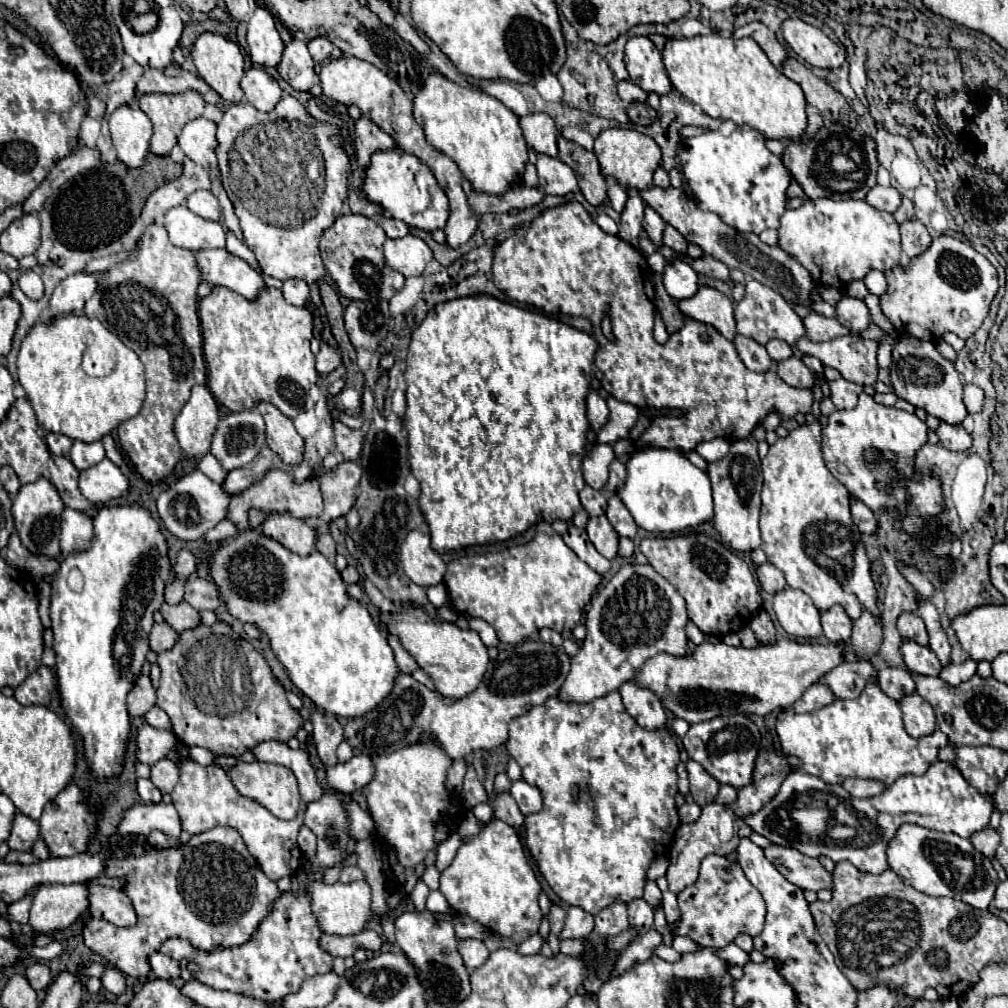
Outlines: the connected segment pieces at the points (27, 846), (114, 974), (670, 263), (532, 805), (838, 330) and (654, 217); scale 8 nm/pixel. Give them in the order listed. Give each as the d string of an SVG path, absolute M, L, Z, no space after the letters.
M17 812L13 820L13 828L11 828L11 838L7 842L9 848L29 852L37 838L39 838L39 824L33 818Z
M107 968L101 980L103 980L105 990L109 990L109 992L113 992L113 994L117 994L117 996L127 990L125 974L123 974L121 970L117 970L117 968Z
M675 258L675 260L667 260L665 262L665 272L663 272L663 284L665 290L669 292L669 296L673 300L681 300L681 298L691 298L697 290L697 272L685 264L683 260Z
M515 780L511 782L509 794L515 798L519 810L529 816L535 814L543 808L543 800L541 800L541 792L535 786L529 786L525 780Z
M809 312L809 316L803 320L805 324L805 336L811 342L825 342L837 336L845 336L851 334L851 330L843 328L835 318L825 318L817 312Z
M645 206L645 218L643 218L643 228L647 230L649 238L653 240L655 246L663 244L661 238L663 238L663 226L665 226L665 220L651 208L651 206Z

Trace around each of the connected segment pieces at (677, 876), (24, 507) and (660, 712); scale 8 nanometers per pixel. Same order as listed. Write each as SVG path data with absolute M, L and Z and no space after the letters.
M713 802L713 804L707 804L701 812L701 818L693 824L681 824L675 832L675 838L673 838L673 844L671 844L671 862L669 862L669 868L667 868L667 882L669 882L669 890L679 894L681 890L685 890L687 886L695 884L697 882L697 876L699 876L699 866L701 866L701 860L707 856L707 854L713 854L717 852L717 848L721 846L719 838L717 838L717 824L719 824L719 806Z
M39 478L39 480L23 484L19 488L19 494L13 500L11 512L15 518L15 528L19 530L23 544L31 552L47 554L47 556L59 554L59 526L61 526L63 510L65 510L65 504L63 504L57 488L47 478Z
M625 682L625 684L621 684L619 694L621 694L625 710L635 718L635 722L641 728L657 730L667 724L665 710L663 710L659 698L655 698L655 694L651 694L651 690L643 690L643 688L635 686L633 682Z

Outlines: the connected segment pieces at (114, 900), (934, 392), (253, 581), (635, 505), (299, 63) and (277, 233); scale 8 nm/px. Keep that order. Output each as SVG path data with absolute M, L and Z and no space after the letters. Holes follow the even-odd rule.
M91 886L91 914L103 918L115 926L131 928L137 924L137 914L131 900L121 890L111 890L105 886Z
M905 336L895 346L895 356L889 366L891 384L895 388L895 394L907 402L911 402L915 408L925 410L927 414L947 422L947 424L961 424L961 420L967 416L967 408L963 404L963 380L957 374L951 360L945 360L937 350L933 342L925 342L919 338Z
M245 530L233 540L219 544L211 556L209 568L231 616L241 622L257 624L259 630L269 636L271 648L289 672L291 682L309 696L315 706L339 718L357 718L377 708L389 696L399 674L393 648L385 634L375 626L369 612L357 600L347 596L341 574L323 554L313 552L301 558L261 532Z
M651 448L647 452L635 452L627 462L625 486L617 494L635 518L637 526L647 532L679 532L713 518L709 476L677 450Z
M293 40L285 46L283 60L277 66L283 80L287 80L295 90L309 90L315 82L315 62L307 50L307 42Z
M283 94L281 102L271 112L259 112L251 104L231 104L219 126L219 154L223 160L223 184L235 206L235 214L241 222L243 244L249 246L265 270L265 274L275 276L283 282L283 296L293 306L303 306L309 298L309 286L325 278L325 266L319 256L319 238L321 234L343 214L343 202L347 198L347 178L349 178L349 158L341 146L339 130L331 124L323 124L309 116L299 100L289 94ZM295 214L323 214L319 216L295 216ZM301 278L301 280L287 280Z

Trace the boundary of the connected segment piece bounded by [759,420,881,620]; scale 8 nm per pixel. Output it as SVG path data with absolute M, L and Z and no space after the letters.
M819 420L797 426L787 438L779 438L769 446L761 468L763 490L759 526L763 538L761 550L767 562L783 572L791 588L803 590L821 612L839 604L851 620L857 620L863 610L879 618L881 610L869 572L871 564L861 534L851 520L849 492L823 462Z

